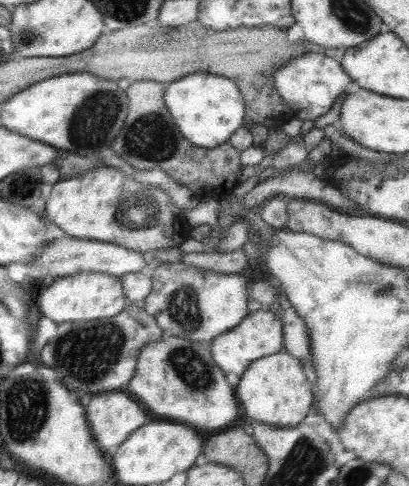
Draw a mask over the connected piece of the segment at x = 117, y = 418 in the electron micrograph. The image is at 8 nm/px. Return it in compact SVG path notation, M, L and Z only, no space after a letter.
M112 391L93 395L85 406L87 421L91 430L91 434L98 443L98 449L113 452L116 448L123 444L124 440L130 436L137 428L144 426L148 420L146 410L140 408L138 402L134 402L134 398L127 392Z

